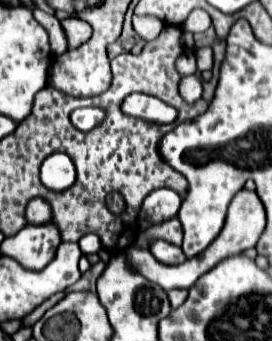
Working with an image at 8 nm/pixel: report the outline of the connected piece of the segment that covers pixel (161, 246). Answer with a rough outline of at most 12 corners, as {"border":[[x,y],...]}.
{"border":[[152,241],[150,253],[164,265],[186,261],[182,249],[166,241]]}

